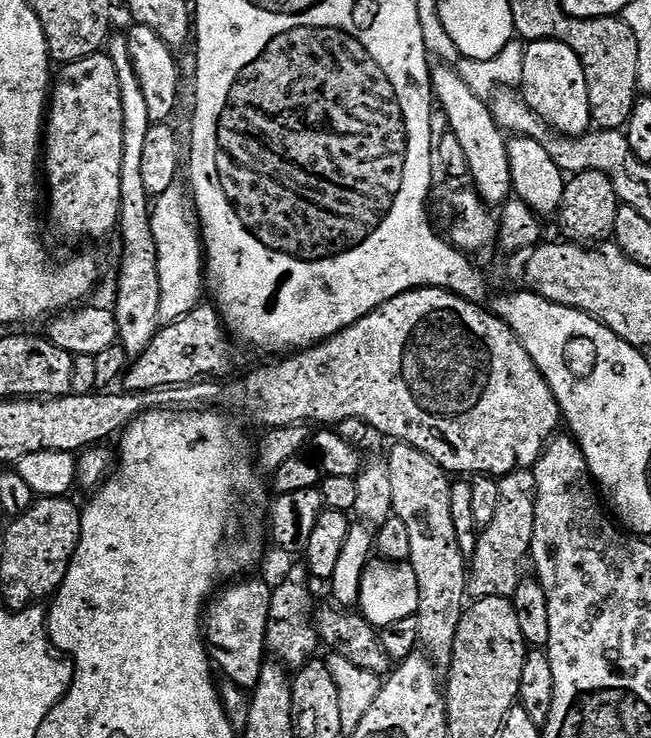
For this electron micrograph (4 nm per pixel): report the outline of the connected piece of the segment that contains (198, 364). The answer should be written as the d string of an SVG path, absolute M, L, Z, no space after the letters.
M202 302L181 320L163 325L154 334L150 346L129 363L122 377L123 391L149 392L180 384L195 384L201 378L220 376L232 360L228 344L230 336L219 311L211 303Z

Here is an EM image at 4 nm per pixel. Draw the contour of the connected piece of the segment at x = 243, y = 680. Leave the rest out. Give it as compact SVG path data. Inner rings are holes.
M252 578L229 583L232 585L207 605L202 621L207 643L211 645L210 659L213 665L219 671L220 668L224 671L223 679L227 683L237 684L245 690L255 688L258 674L262 674L262 666L266 662L266 626L270 618L272 597L272 588L269 585L264 585L260 580L248 579Z

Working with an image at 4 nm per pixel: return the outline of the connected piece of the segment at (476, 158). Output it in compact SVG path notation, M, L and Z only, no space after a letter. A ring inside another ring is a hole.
M452 66L432 68L432 95L435 103L448 116L447 131L458 138L462 150L466 150L466 162L475 191L489 206L503 205L513 195L508 140L505 133L494 122L491 107L485 97L474 94L466 82L462 82L459 71Z

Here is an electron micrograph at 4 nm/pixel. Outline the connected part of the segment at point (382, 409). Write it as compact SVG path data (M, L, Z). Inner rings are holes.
M415 288L413 292L398 294L398 298L390 298L390 302L378 306L369 316L362 317L337 336L331 336L330 339L323 340L321 344L316 344L312 348L305 348L299 354L289 355L284 358L289 360L284 360L281 364L272 364L269 368L260 368L257 372L250 373L244 380L244 408L258 423L264 424L263 426L269 429L290 427L305 422L320 424L316 426L337 426L344 419L362 419L373 433L381 432L384 436L393 436L391 438L393 441L422 450L422 454L434 458L434 462L438 462L438 466L442 466L449 474L460 472L456 474L483 474L503 478L517 469L531 469L540 461L540 455L557 435L556 427L559 424L561 427L562 413L546 378L540 373L534 358L530 358L526 346L522 346L514 330L495 312L487 307L484 307L485 309L480 307L484 306L463 300L456 293L447 292L445 288Z

